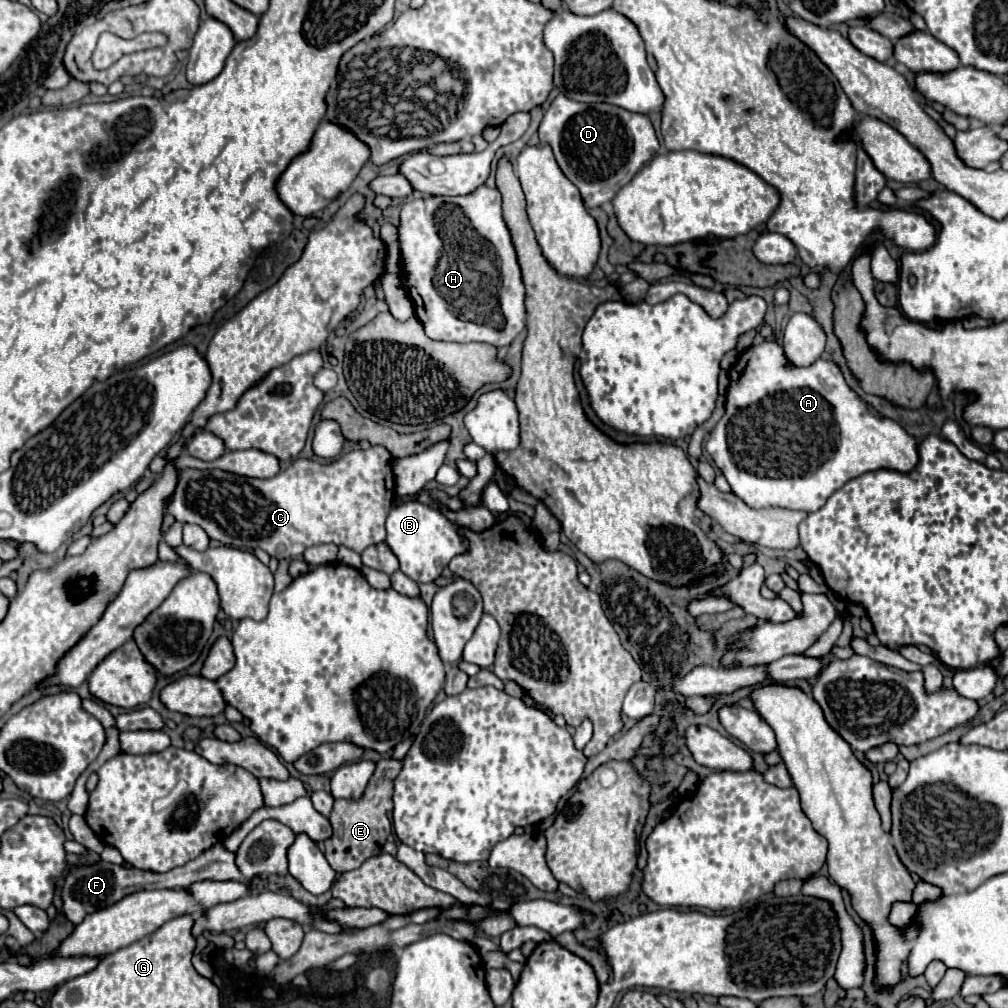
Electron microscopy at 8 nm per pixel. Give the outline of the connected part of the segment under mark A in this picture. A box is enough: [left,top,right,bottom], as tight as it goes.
[706,341,918,511]

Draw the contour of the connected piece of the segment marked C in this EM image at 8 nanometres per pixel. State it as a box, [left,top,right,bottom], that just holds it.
[166,445,394,561]

